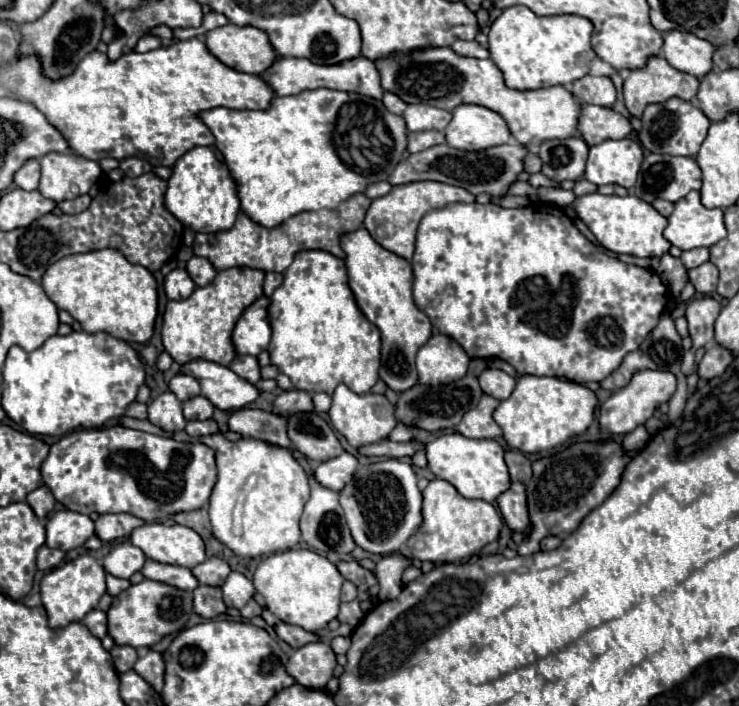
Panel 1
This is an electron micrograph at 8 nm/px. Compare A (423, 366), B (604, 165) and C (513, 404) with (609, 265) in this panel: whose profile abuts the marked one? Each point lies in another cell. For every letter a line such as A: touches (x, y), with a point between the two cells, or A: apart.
A: touches (454, 341)
B: apart
C: touches (537, 375)

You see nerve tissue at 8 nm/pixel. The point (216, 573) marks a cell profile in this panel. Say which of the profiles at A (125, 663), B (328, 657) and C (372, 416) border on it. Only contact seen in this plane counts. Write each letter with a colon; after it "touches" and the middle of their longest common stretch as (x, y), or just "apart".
A: apart
B: apart
C: apart

